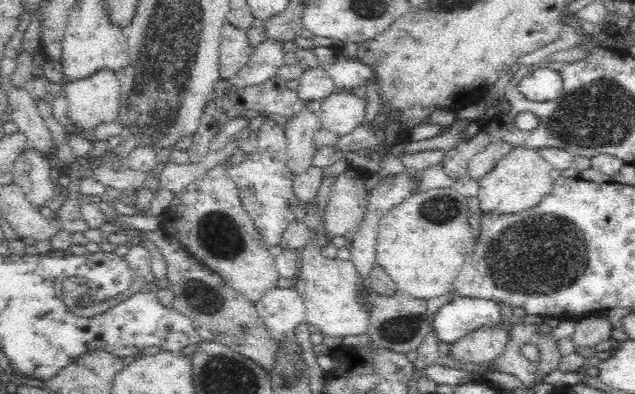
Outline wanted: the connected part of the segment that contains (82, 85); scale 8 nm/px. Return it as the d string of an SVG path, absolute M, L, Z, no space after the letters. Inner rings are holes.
M99 69L88 77L74 79L63 84L63 95L68 100L67 115L73 123L86 130L93 130L100 123L115 122L120 97L117 73L110 69Z

